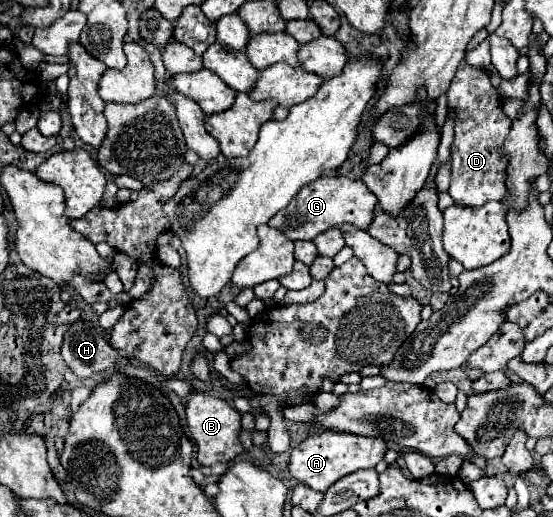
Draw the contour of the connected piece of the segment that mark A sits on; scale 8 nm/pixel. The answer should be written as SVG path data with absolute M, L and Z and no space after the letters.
M323 431L317 435L309 435L305 441L301 441L293 451L291 451L291 461L289 461L289 473L295 477L299 483L325 493L335 481L341 477L359 471L359 469L369 469L375 467L387 451L387 445L383 439L371 439L371 437L361 437L361 435L351 435L351 433L333 433L333 431Z

